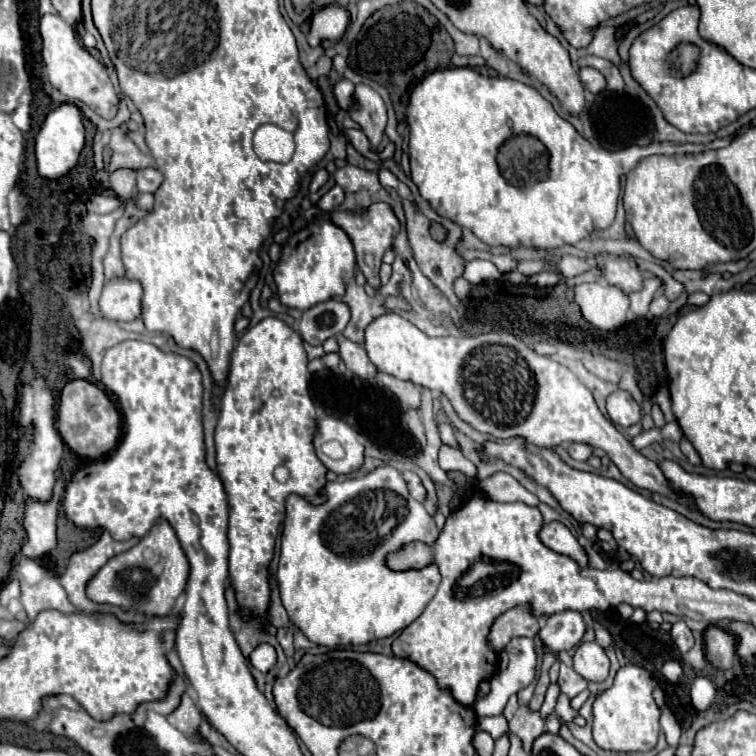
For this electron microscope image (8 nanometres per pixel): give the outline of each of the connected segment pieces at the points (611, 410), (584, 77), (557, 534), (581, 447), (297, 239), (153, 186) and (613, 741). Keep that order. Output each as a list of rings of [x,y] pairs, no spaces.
[[[617,390],[607,398],[607,414],[615,426],[629,428],[641,420],[641,404],[625,390]]]
[[[581,68],[579,76],[581,76],[581,82],[585,84],[585,88],[593,94],[599,94],[607,88],[607,78],[595,68]]]
[[[549,522],[541,526],[539,532],[541,542],[551,548],[557,554],[565,554],[569,558],[573,558],[581,568],[589,568],[589,558],[587,552],[581,548],[581,544],[577,542],[577,538],[569,532],[567,526],[563,526],[561,522]]]
[[[581,442],[569,444],[567,450],[569,450],[569,454],[571,454],[575,460],[589,460],[591,454],[593,454],[593,446],[589,446],[589,444],[581,444]]]
[[[321,216],[309,222],[305,228],[289,236],[283,244],[283,258],[275,270],[275,284],[277,296],[283,306],[307,310],[317,302],[329,300],[333,296],[343,296],[345,286],[353,280],[357,270],[353,242],[343,228],[331,222],[329,216]]]
[[[157,168],[137,170],[137,190],[139,192],[155,192],[161,182],[163,182],[163,174]]]
[[[629,664],[617,672],[613,686],[593,702],[593,740],[599,748],[611,752],[637,752],[655,748],[661,732],[661,710],[653,698],[653,688],[655,680],[641,666]]]

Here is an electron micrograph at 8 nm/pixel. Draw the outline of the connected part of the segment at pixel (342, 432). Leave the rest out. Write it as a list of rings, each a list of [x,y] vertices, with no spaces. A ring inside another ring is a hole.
[[[325,416],[317,426],[313,444],[327,470],[335,474],[357,472],[365,460],[365,446],[361,444],[359,434],[335,416]]]

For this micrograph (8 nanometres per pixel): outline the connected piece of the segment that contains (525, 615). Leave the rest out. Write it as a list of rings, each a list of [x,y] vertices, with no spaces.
[[[517,606],[501,614],[489,628],[487,642],[493,652],[501,652],[505,644],[515,636],[533,638],[539,632],[539,620],[529,612],[527,606]]]

